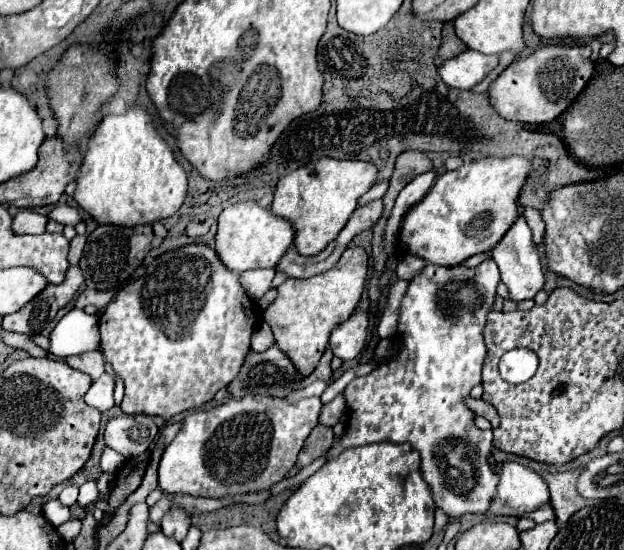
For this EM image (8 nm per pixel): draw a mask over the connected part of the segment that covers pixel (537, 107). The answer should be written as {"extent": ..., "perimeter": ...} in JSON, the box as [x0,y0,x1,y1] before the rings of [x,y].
{"extent":[488,45,594,125],"perimeter":[[[542,45],[532,55],[520,57],[506,67],[488,87],[496,113],[504,119],[528,125],[550,123],[560,117],[580,95],[594,73],[588,45]]]}

